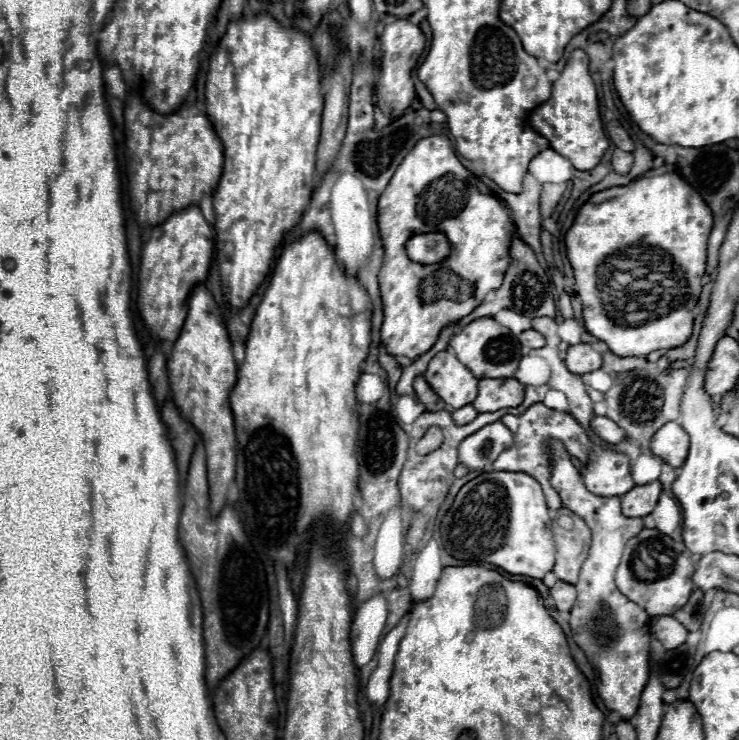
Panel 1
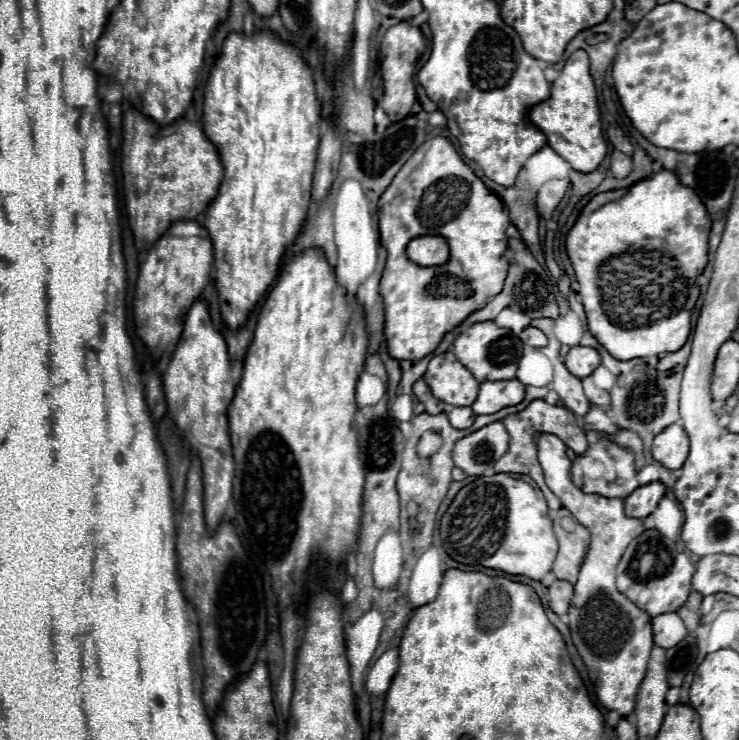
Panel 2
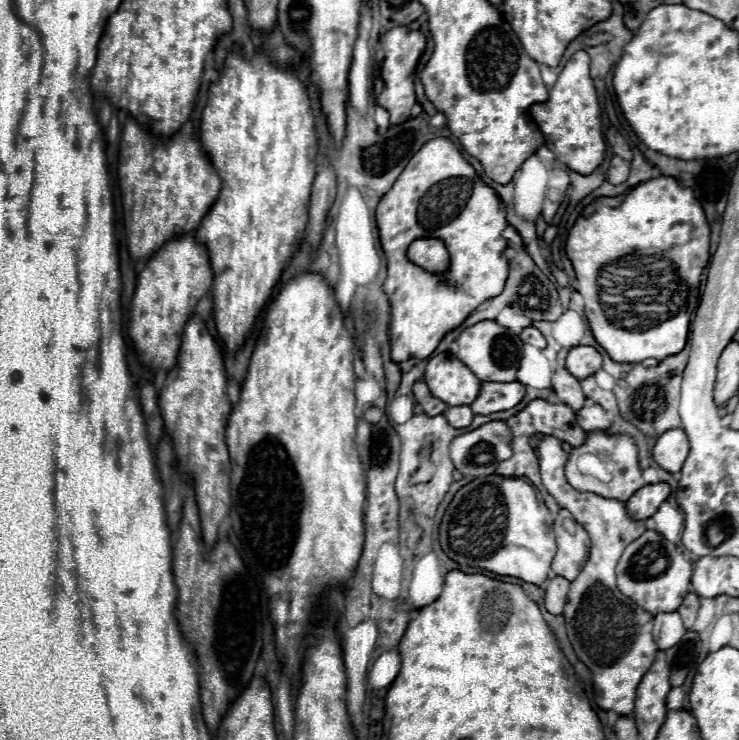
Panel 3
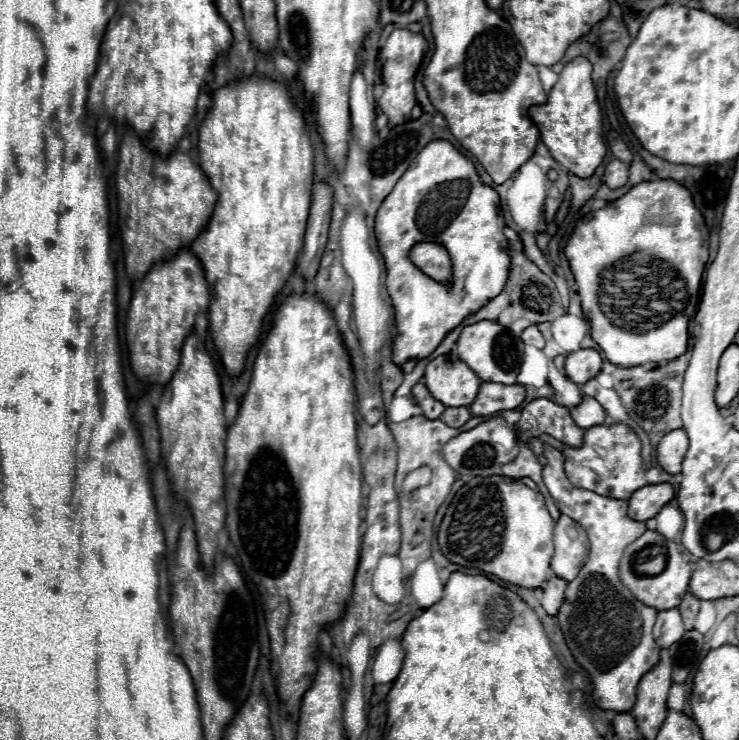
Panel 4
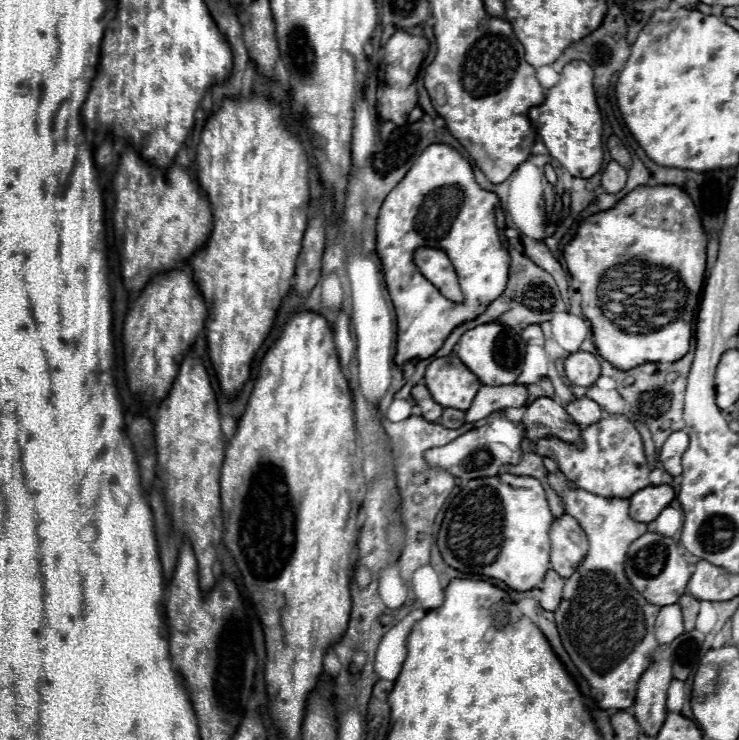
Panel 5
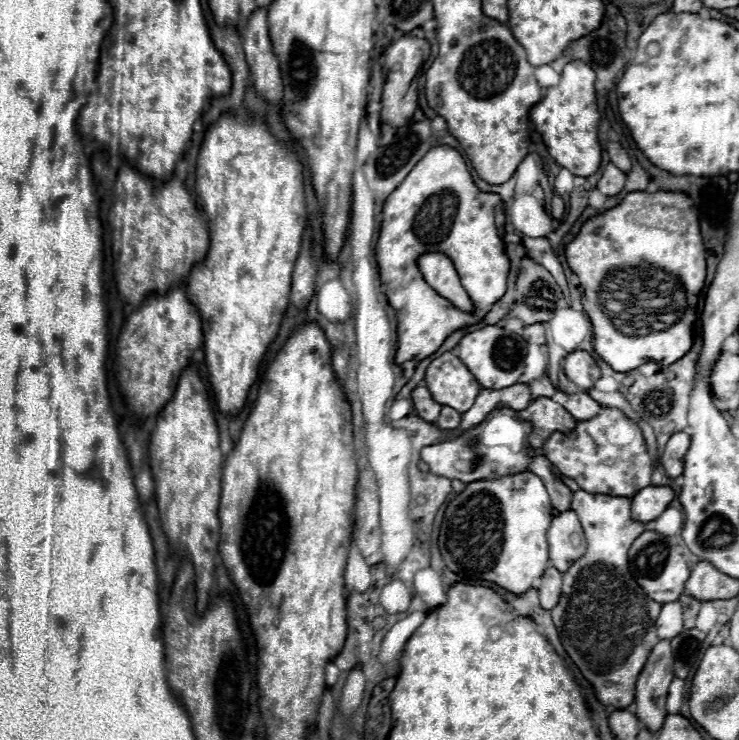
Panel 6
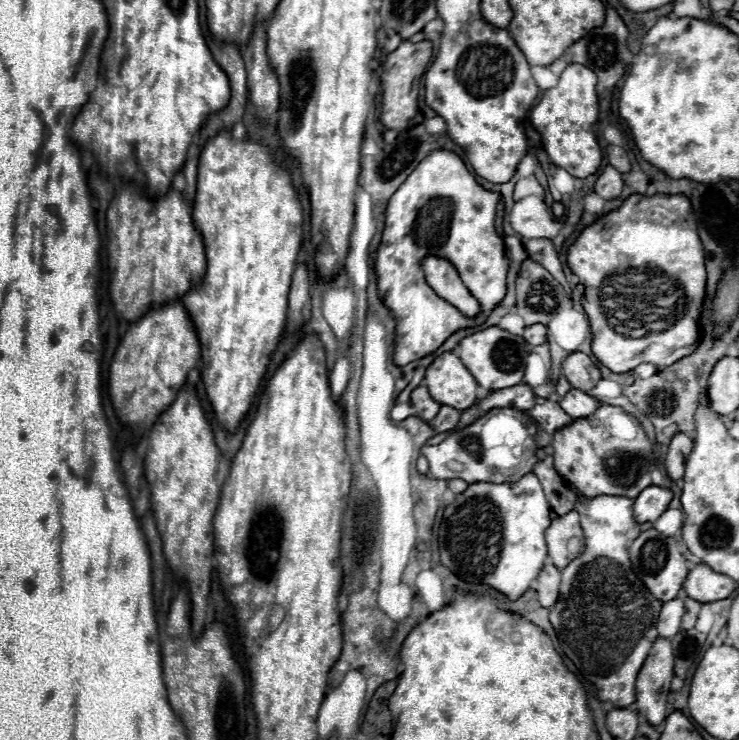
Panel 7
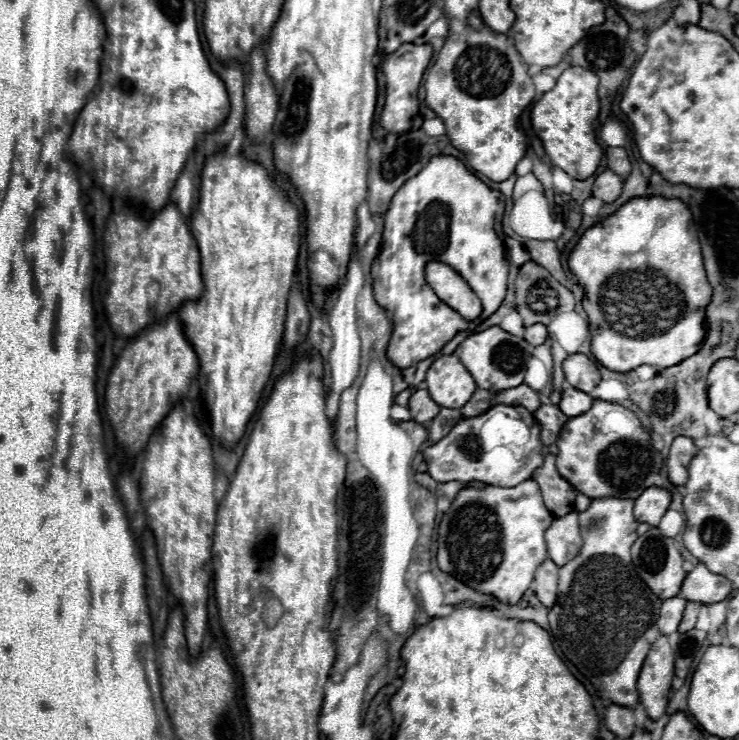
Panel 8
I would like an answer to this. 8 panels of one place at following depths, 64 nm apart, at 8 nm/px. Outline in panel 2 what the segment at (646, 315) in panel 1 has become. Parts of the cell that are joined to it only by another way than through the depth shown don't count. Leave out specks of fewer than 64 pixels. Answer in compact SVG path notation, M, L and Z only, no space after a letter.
M660 170L658 174L618 192L598 194L584 206L576 224L566 236L566 250L574 266L576 282L580 286L578 294L584 298L588 328L594 334L594 338L610 352L610 356L614 356L616 360L632 360L676 352L686 344L692 328L690 312L700 296L700 286L696 278L704 272L708 264L710 226L712 222L698 194L688 186L682 186L672 170Z

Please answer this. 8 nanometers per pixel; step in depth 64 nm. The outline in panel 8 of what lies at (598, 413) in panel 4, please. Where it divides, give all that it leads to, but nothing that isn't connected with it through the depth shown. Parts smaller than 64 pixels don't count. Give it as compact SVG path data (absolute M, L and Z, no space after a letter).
M564 386L564 392L562 392L562 400L558 404L558 408L566 414L566 416L580 416L584 412L588 412L592 406L592 398L586 394L586 392L576 392L576 388L572 386Z

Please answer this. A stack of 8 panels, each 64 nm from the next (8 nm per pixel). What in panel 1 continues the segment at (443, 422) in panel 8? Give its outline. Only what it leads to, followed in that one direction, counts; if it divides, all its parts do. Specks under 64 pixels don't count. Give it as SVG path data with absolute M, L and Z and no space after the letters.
M470 404L468 406L462 406L462 408L458 408L458 410L452 412L452 420L456 424L470 424L476 416L478 416L478 412Z

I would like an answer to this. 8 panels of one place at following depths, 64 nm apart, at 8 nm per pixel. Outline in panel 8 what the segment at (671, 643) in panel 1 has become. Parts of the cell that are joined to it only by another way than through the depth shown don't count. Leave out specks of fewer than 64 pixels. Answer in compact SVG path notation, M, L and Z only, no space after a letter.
M680 596L664 600L664 604L660 608L660 618L656 622L656 626L662 634L668 636L668 634L678 630L678 624L680 624L682 614L684 614L684 606L686 606L686 600L680 598Z

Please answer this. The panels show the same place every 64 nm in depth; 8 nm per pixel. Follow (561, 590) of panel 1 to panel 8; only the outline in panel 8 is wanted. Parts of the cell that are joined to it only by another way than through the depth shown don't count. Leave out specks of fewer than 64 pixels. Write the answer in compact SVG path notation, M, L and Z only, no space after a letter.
M546 558L536 568L532 590L536 592L538 600L550 608L556 602L556 586L558 586L558 566L550 558Z

